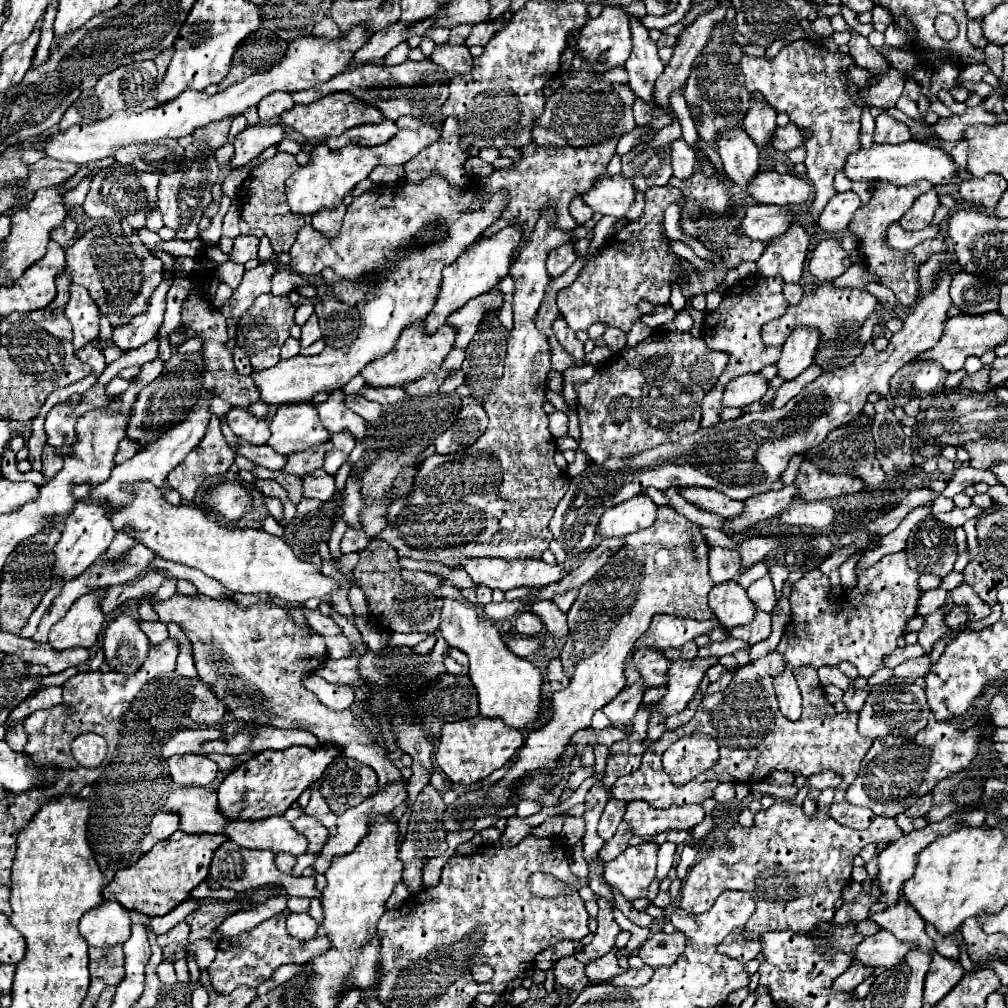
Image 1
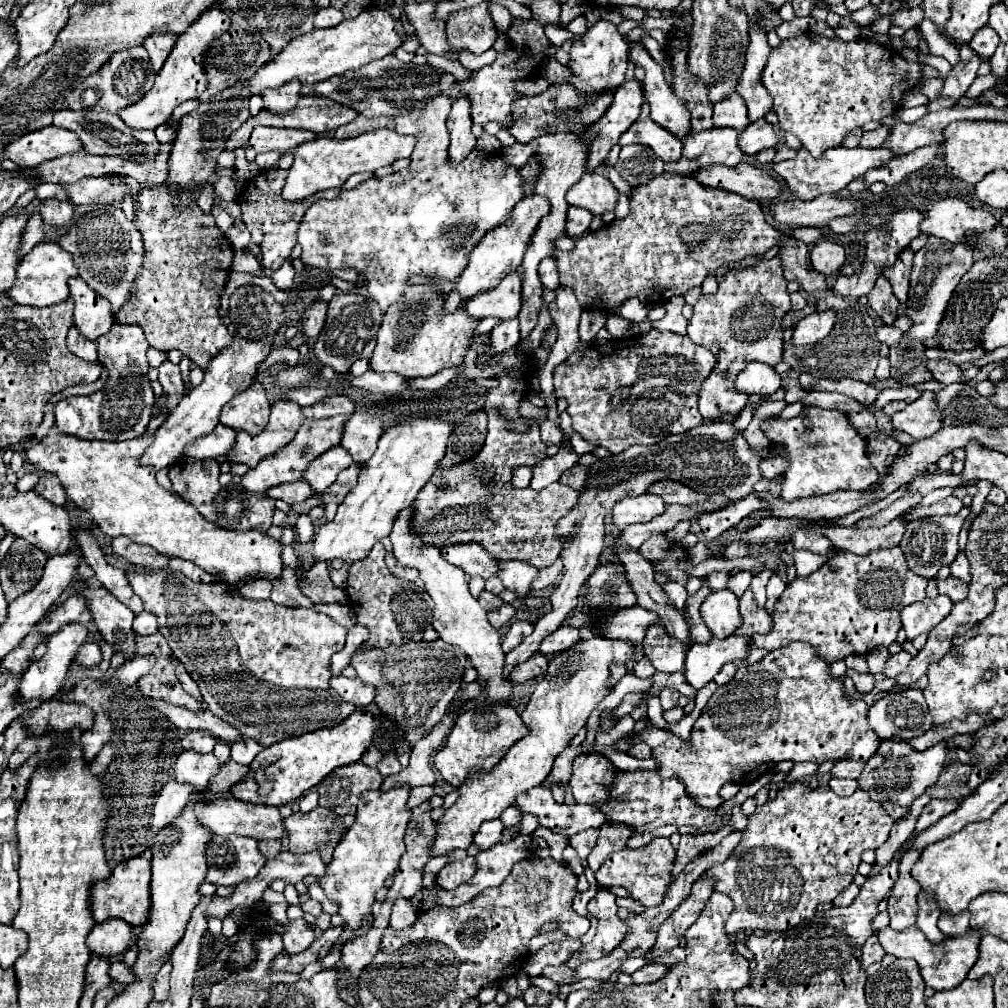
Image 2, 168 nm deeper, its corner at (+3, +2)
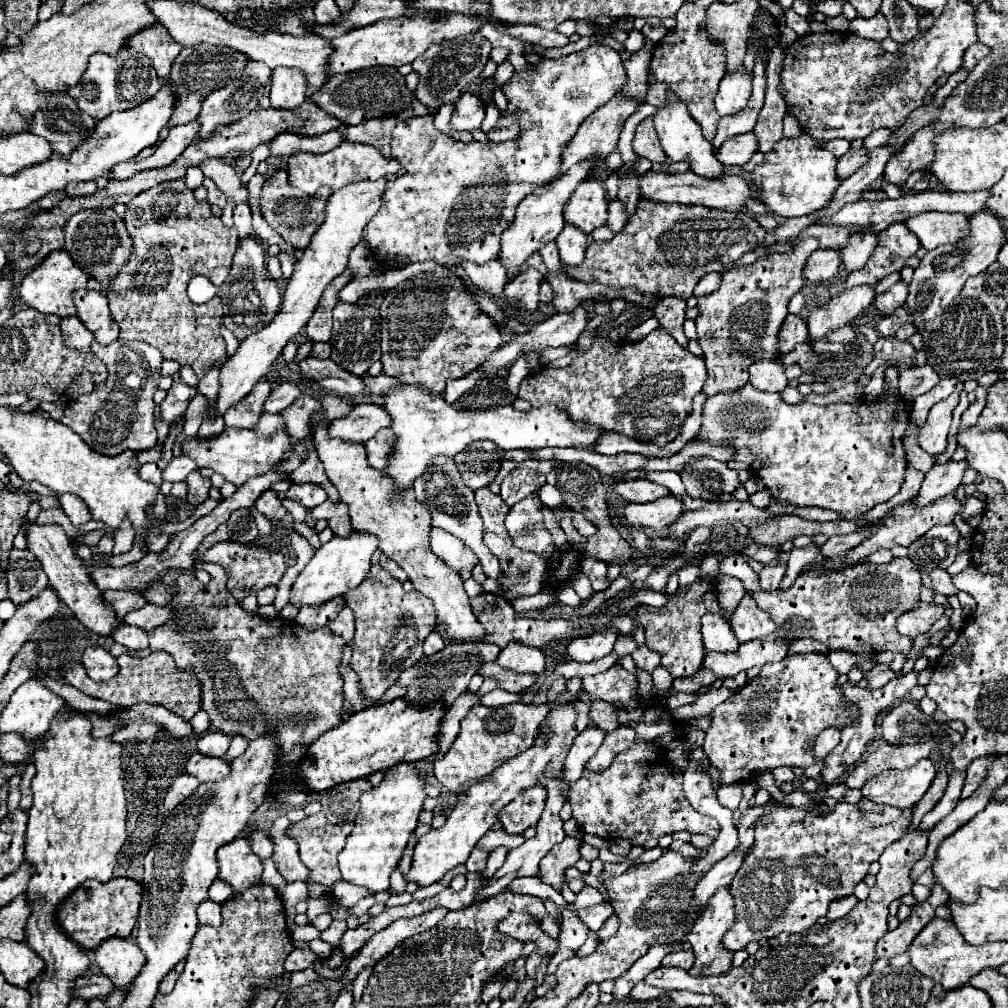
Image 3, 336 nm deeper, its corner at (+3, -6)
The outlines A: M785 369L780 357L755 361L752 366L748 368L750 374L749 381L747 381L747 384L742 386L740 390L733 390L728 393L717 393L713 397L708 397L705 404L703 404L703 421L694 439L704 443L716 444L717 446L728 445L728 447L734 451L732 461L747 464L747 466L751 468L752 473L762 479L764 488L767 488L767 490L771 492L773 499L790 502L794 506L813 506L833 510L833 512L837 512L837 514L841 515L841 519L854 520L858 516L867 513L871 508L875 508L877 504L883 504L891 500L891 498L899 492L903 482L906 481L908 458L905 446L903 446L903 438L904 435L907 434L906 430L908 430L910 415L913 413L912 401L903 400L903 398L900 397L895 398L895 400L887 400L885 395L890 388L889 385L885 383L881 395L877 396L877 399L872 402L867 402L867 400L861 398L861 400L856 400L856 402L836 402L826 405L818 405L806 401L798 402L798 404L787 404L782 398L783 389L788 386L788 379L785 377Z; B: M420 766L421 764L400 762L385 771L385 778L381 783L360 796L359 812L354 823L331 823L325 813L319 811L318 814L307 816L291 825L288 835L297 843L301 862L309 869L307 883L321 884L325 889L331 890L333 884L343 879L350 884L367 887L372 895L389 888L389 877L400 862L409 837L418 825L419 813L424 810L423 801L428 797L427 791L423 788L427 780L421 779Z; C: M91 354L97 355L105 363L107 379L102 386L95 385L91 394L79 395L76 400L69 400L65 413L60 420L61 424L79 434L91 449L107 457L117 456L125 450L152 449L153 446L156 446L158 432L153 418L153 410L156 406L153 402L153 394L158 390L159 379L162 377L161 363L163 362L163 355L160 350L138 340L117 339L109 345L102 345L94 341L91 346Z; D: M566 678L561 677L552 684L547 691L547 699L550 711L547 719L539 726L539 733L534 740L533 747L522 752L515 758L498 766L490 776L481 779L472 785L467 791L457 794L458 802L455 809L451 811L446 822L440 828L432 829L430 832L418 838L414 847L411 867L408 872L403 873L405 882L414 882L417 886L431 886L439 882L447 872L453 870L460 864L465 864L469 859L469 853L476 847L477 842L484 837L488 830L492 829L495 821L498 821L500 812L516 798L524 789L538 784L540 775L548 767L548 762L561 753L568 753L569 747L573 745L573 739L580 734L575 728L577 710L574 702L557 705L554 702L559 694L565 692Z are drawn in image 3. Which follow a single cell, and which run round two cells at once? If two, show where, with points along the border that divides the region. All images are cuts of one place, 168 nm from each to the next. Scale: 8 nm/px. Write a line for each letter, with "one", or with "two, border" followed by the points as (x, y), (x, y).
A: two, border (749, 381), (758, 389), (781, 393)
B: two, border (354, 823), (352, 830), (345, 839), (344, 845), (337, 854), (337, 865), (342, 878)
C: one
D: one

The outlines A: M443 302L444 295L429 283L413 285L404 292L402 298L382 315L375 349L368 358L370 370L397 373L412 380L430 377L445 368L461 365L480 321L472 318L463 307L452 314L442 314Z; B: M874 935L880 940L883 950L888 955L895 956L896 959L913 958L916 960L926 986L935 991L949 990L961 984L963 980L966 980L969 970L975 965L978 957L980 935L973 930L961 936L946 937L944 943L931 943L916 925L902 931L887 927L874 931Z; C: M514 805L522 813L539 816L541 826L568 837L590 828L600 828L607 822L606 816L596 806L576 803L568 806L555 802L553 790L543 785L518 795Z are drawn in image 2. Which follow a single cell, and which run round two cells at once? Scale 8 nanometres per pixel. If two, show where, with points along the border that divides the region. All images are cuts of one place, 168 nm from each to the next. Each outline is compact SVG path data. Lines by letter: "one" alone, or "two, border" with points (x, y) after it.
A: one
B: one
C: one

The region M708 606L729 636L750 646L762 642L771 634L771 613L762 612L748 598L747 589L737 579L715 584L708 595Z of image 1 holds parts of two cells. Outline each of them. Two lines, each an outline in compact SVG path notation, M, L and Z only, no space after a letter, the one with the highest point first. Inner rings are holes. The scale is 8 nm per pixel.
M737 579L715 584L708 599L715 620L724 631L749 624L756 615L757 606L748 598L747 589L742 588Z
M756 609L756 615L749 624L735 626L728 632L729 636L746 642L750 646L762 642L771 634L771 613Z

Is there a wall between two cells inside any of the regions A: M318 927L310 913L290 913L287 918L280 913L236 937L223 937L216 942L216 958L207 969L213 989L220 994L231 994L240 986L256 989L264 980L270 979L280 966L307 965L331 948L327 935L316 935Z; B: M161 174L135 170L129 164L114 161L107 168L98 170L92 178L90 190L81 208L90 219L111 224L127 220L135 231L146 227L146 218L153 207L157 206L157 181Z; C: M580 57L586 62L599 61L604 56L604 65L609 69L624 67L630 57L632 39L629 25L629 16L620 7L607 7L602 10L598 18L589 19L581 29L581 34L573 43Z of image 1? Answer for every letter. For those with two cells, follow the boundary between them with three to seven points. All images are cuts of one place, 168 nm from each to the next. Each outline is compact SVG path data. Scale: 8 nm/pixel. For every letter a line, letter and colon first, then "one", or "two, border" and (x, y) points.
A: two, border (287, 918), (284, 921), (285, 928), (293, 938), (302, 942), (316, 937)
B: one
C: one

